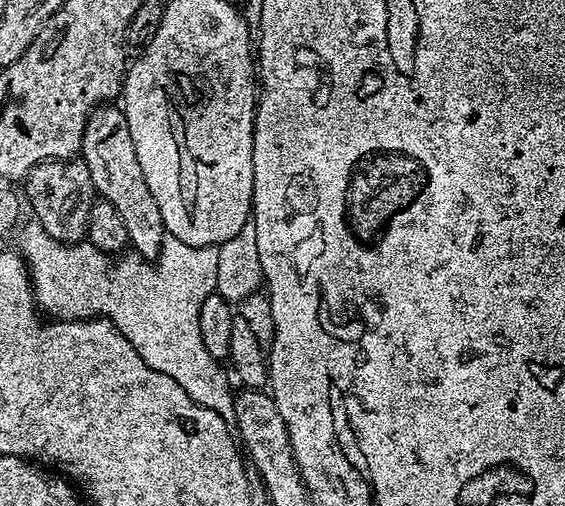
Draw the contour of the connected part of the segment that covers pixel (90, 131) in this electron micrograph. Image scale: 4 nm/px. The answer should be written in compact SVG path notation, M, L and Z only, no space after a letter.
M100 106L93 111L80 143L79 155L90 170L92 187L98 193L99 199L110 202L110 206L118 210L118 218L122 218L122 226L126 226L131 251L149 262L155 261L160 255L160 245L166 239L162 210L158 210L158 202L154 202L154 194L150 194L150 186L146 186L146 178L142 178L142 166L138 166L138 154L134 154L134 142L130 138L130 126L124 117L123 107Z

